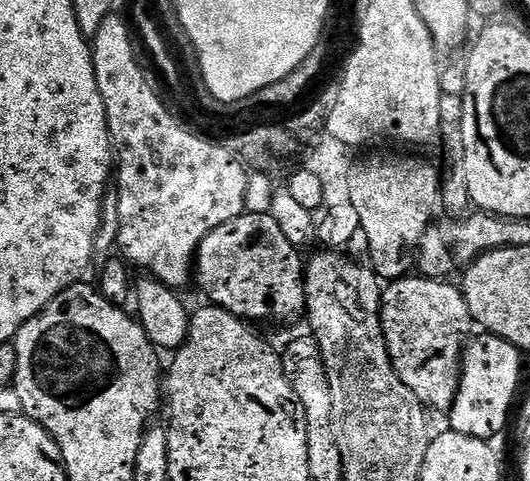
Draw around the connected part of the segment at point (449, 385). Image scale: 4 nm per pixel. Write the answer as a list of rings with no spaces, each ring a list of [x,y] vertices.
[[[407,275],[385,286],[381,303],[382,333],[393,370],[423,405],[431,410],[438,409],[434,411],[440,413],[447,412],[455,399],[462,351],[474,328],[461,288],[450,283],[421,275]]]

